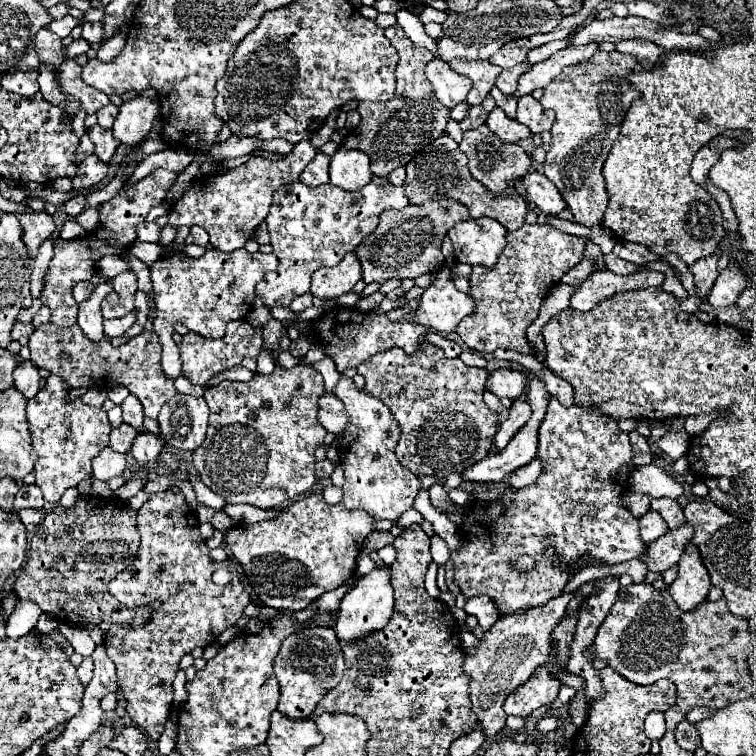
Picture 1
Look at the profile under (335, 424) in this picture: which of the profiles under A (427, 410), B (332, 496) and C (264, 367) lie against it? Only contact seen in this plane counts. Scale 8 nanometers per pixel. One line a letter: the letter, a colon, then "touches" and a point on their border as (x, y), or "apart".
A: apart
B: apart
C: apart

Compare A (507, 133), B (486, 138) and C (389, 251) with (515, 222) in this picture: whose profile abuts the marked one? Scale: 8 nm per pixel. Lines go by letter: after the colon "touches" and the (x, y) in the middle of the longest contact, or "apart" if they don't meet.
A: apart
B: touches (475, 178)
C: touches (445, 198)

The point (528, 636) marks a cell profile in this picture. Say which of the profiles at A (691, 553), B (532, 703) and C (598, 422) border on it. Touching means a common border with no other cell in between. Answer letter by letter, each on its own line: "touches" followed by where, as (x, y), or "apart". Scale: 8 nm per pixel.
A: apart
B: touches (518, 687)
C: touches (532, 607)

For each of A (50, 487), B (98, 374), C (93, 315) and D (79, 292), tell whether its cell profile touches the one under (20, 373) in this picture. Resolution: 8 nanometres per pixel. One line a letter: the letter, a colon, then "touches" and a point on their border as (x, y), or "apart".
A: touches (35, 394)
B: touches (34, 363)
C: apart
D: apart

